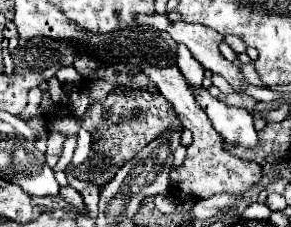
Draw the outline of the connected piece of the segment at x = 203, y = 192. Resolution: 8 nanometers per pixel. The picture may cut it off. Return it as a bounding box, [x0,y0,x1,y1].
[138,63,262,199]

